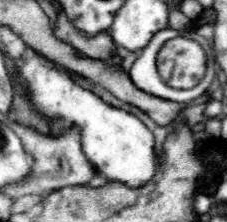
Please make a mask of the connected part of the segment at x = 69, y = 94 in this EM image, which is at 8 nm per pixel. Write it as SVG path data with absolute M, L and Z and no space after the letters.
M31 56L19 66L19 76L27 84L27 94L33 106L49 118L65 118L81 128L83 152L97 172L105 174L107 180L139 188L147 184L157 172L155 140L151 130L133 114L105 104L93 92L81 88L69 74L61 72L57 66L49 66L39 56Z

